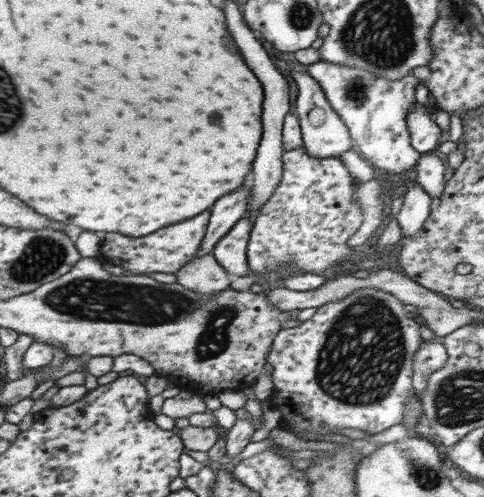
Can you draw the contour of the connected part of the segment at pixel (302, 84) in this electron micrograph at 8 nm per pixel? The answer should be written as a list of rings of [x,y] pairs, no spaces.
[[[301,67],[295,68],[299,72],[293,72],[298,87],[297,108],[294,114],[299,117],[302,147],[315,158],[338,157],[345,150],[354,149],[347,127],[330,107],[321,87]]]

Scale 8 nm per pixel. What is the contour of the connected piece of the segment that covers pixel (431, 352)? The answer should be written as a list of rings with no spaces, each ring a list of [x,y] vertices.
[[[421,342],[419,350],[414,352],[412,360],[412,388],[417,402],[421,402],[422,392],[425,388],[427,377],[447,360],[447,353],[442,344],[437,342]]]

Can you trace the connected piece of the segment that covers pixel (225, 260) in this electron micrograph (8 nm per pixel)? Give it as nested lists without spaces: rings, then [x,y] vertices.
[[[247,216],[239,219],[230,231],[214,246],[212,254],[234,279],[245,278],[252,272],[248,258],[248,245],[254,224]]]

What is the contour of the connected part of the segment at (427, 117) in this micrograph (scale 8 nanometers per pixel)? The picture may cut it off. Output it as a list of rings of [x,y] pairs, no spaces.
[[[415,101],[406,112],[406,129],[410,145],[418,153],[435,152],[439,144],[441,131],[435,124],[433,116],[425,111],[425,106]]]

